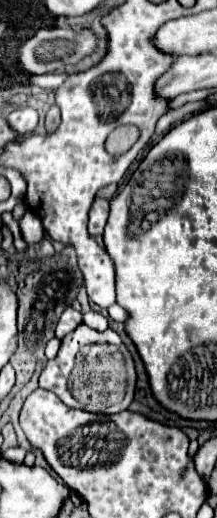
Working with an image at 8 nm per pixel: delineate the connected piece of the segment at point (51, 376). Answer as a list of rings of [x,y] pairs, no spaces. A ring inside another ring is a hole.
[[[80,323],[72,333],[68,333],[62,339],[62,347],[58,355],[48,361],[40,375],[40,387],[56,393],[60,401],[72,409],[82,409],[82,411],[94,411],[94,413],[120,413],[128,409],[128,405],[134,399],[134,387],[136,387],[136,367],[130,351],[122,343],[122,339],[112,331],[98,333],[90,329],[88,325]],[[100,363],[100,385],[98,379],[96,385],[90,385],[90,373],[92,365]],[[72,381],[72,383],[70,383]]]

